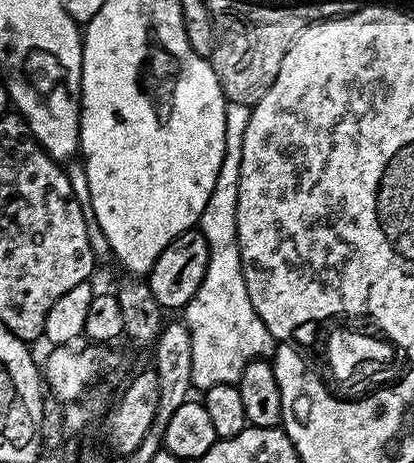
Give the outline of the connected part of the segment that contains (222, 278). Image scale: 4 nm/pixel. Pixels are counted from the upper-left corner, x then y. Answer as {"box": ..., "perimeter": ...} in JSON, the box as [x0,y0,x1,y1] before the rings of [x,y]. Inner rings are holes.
{"box":[183,102,277,392],"perimeter":[[[236,102],[227,103],[225,112],[225,156],[221,160],[221,168],[217,172],[217,184],[213,184],[213,192],[209,196],[209,204],[205,204],[205,212],[201,212],[197,228],[205,236],[210,248],[210,260],[203,277],[201,288],[187,302],[183,309],[183,321],[190,332],[192,361],[190,378],[196,391],[206,392],[217,384],[236,385],[244,368],[258,358],[269,358],[274,355],[277,340],[272,336],[264,321],[257,315],[249,300],[248,288],[245,285],[244,272],[241,268],[240,244],[237,236],[237,192],[241,176],[241,144],[245,140],[245,124],[249,124],[251,107]]]}

